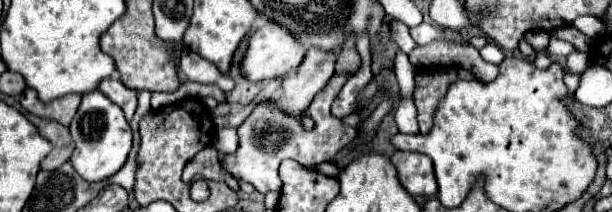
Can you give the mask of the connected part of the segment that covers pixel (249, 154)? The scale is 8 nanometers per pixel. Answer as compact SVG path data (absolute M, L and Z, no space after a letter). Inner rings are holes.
M336 72L330 78L330 82L324 86L324 90L314 96L312 104L306 108L306 116L314 120L312 130L306 130L302 126L300 118L284 114L274 100L264 100L264 102L256 104L252 108L250 116L238 126L238 136L240 136L238 150L234 154L224 156L224 158L220 154L218 156L220 166L232 178L236 178L236 180L240 178L240 180L252 184L260 194L268 194L272 190L276 190L276 192L282 190L282 180L278 176L278 168L280 168L282 160L290 158L302 166L328 162L338 150L342 150L346 144L350 144L358 134L356 128L346 126L340 118L334 118L330 114L330 104L336 98L336 92L340 92L340 88L344 86L344 82L350 76L352 76L352 72Z

